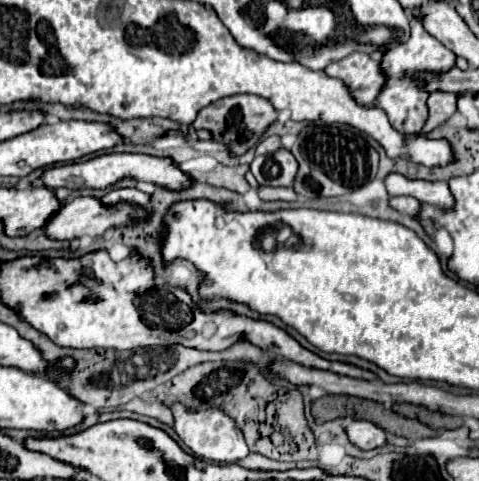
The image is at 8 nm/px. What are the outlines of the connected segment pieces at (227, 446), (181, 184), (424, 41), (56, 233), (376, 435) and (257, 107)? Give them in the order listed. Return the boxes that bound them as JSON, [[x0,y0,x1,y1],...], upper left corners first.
[[171,404,249,464],[41,154,193,190],[373,16,455,136],[43,196,149,240],[345,420,387,450],[193,94,277,156]]

